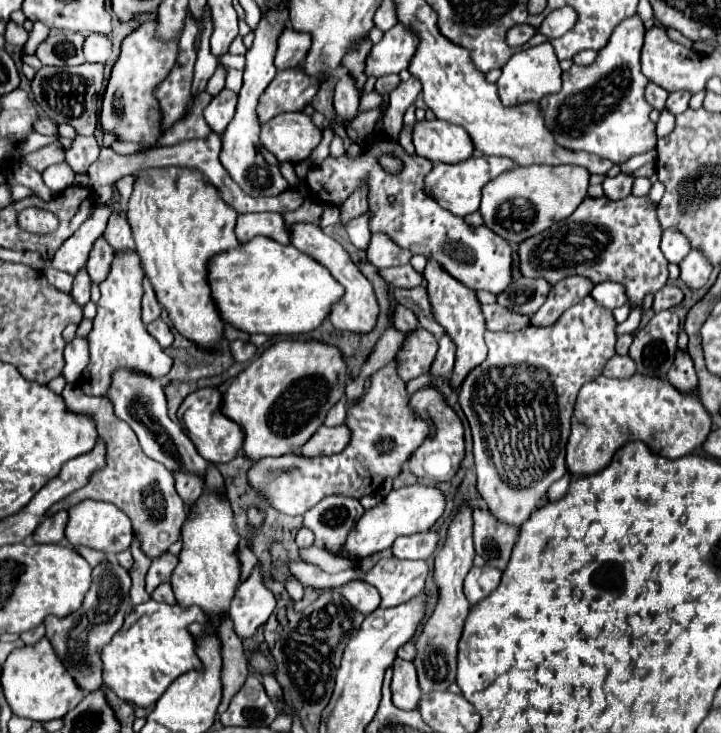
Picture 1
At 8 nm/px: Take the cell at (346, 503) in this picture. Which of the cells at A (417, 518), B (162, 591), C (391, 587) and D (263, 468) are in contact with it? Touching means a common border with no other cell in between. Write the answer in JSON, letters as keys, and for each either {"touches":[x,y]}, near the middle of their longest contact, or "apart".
{"A":{"touches":[351,530]},"B":"apart","C":"apart","D":{"touches":[331,494]}}

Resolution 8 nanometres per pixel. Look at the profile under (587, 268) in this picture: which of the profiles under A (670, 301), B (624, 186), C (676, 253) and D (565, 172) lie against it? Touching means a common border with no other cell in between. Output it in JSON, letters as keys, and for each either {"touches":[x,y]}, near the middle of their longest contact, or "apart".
{"A":{"touches":[661,288]},"B":{"touches":[618,199]},"C":{"touches":[661,250]},"D":{"touches":[554,222]}}

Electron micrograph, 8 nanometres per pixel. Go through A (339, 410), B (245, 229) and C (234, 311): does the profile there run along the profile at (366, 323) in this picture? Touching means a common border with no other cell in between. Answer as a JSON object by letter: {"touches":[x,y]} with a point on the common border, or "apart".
{"A":"apart","B":{"touches":[288,234]},"C":{"touches":[326,270]}}

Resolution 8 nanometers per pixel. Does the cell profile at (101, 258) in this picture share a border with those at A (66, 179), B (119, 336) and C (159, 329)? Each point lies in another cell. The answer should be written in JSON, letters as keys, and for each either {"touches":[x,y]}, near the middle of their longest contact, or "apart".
{"A":"apart","B":{"touches":[109,270]},"C":"apart"}

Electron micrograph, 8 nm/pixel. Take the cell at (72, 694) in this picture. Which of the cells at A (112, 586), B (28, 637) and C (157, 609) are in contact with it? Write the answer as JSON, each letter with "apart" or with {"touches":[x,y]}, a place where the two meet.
{"A":{"touches":[64,664]},"B":{"touches":[35,642]},"C":"apart"}

